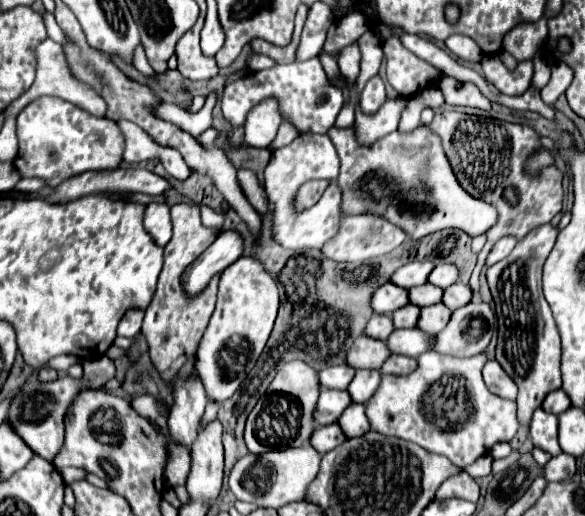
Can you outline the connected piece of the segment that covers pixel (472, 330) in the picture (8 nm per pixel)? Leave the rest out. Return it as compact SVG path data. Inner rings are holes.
M470 302L454 310L448 326L436 334L434 350L450 356L474 356L486 350L494 332L494 312L484 302Z

